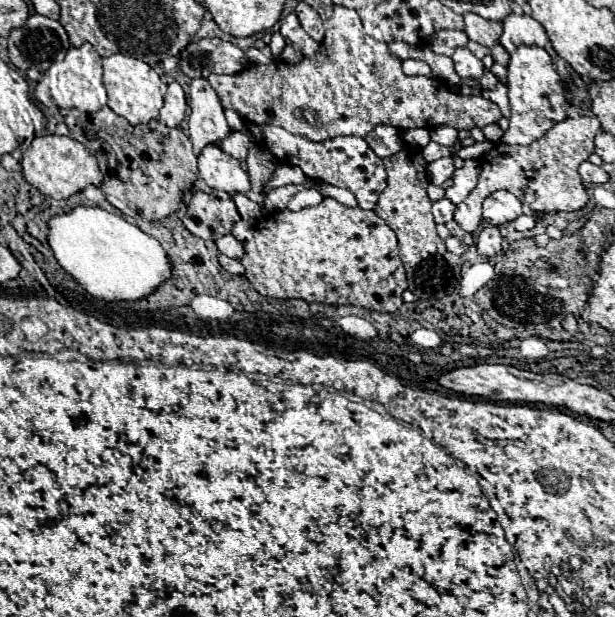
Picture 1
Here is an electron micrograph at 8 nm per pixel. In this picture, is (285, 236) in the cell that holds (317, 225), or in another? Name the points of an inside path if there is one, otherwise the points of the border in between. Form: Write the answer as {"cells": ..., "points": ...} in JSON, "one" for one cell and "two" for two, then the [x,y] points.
{"cells":"one","points":[[300,232]]}

